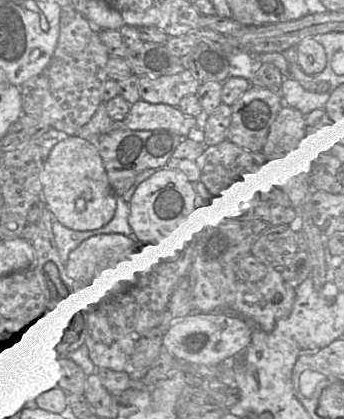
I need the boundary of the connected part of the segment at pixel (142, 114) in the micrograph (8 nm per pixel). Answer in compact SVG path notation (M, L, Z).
M140 99L130 105L123 123L132 131L167 130L187 138L190 129L196 125L196 118L183 114L177 107L151 104Z

